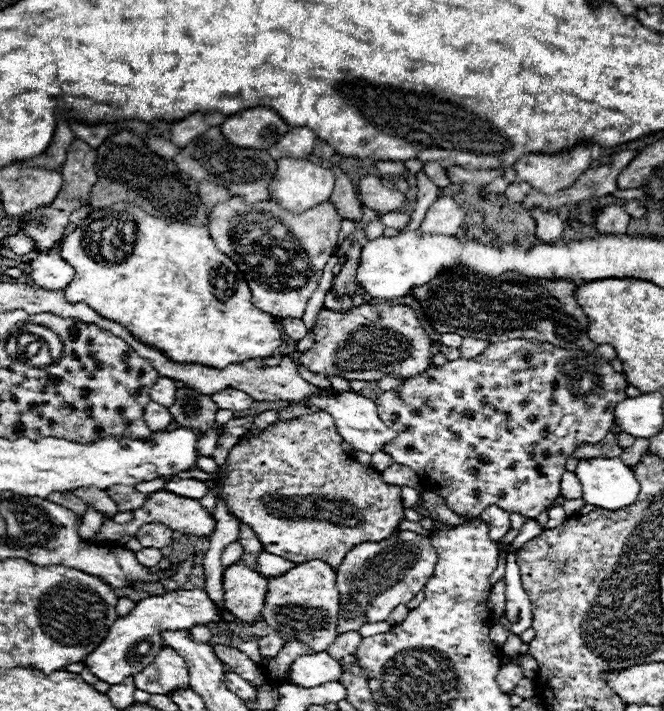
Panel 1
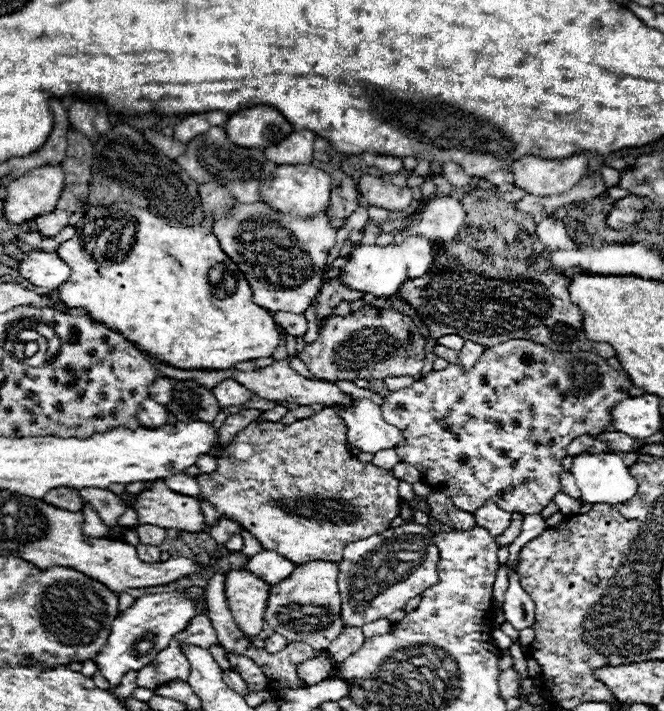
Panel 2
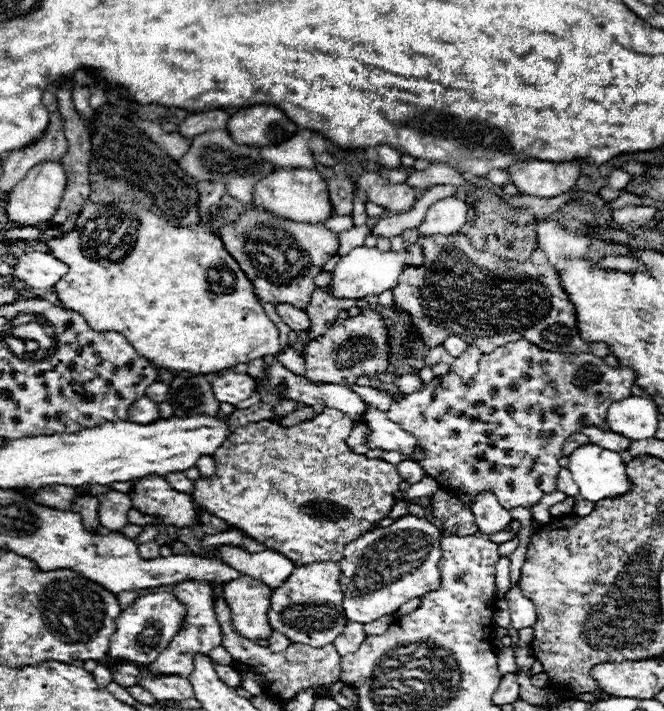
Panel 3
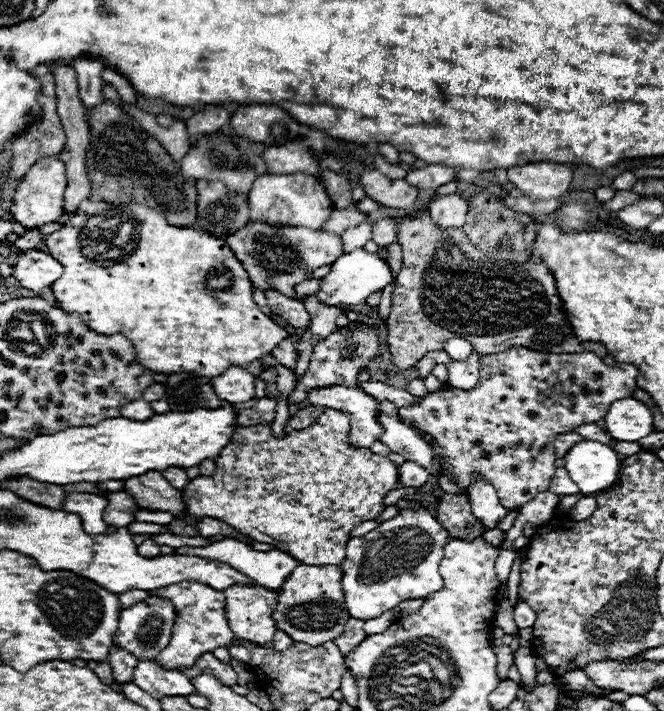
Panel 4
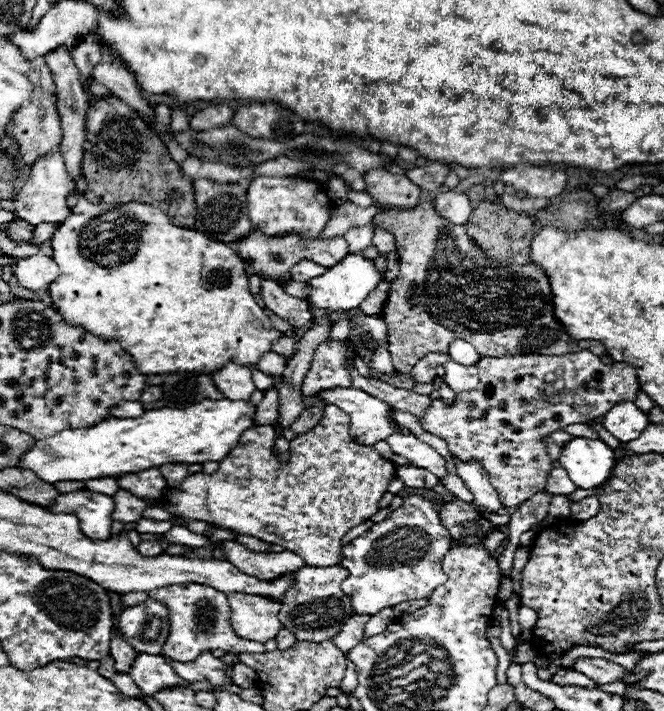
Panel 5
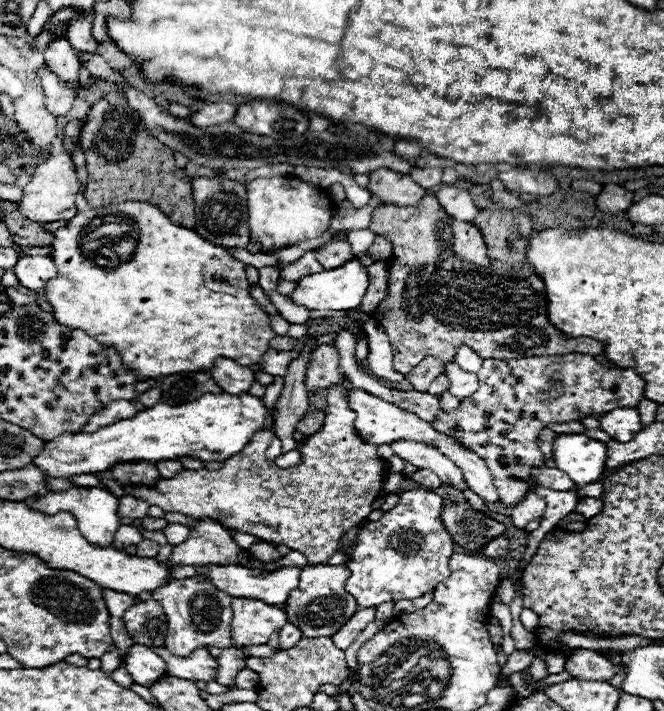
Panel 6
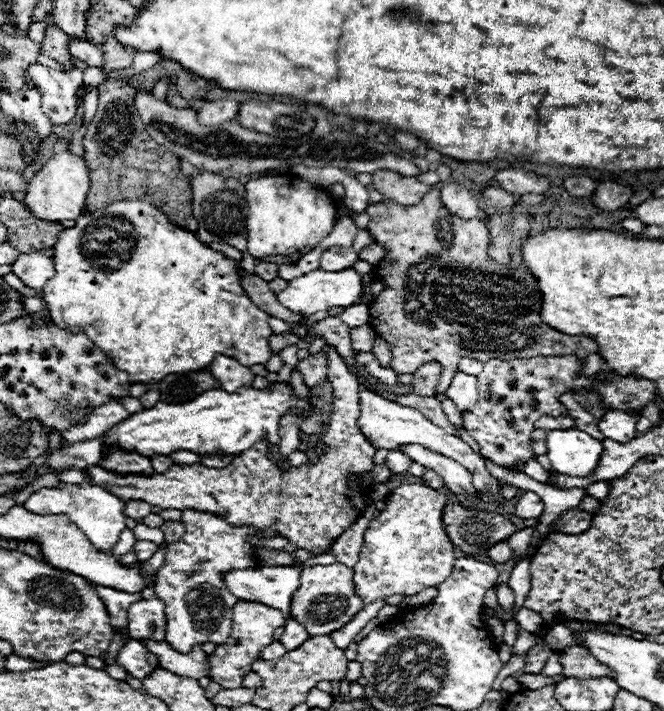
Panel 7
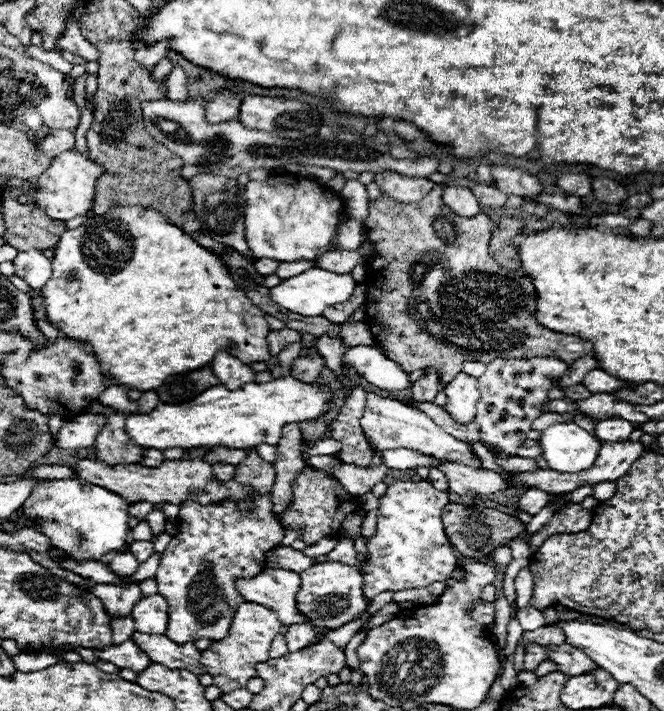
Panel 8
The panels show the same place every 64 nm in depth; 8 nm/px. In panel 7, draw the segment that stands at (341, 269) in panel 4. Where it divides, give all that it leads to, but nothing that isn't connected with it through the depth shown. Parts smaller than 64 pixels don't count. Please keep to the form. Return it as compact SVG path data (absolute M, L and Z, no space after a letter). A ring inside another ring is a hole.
M352 268L340 270L340 272L324 272L324 270L312 270L300 278L294 278L288 282L288 288L280 294L276 294L278 302L292 312L302 314L314 314L328 308L348 308L356 304L356 300L362 296L362 276Z

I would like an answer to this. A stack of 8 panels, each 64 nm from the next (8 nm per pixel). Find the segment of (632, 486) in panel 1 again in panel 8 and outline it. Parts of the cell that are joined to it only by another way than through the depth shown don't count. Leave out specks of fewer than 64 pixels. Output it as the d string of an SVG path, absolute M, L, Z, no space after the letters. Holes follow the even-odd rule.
M574 422L554 424L542 432L542 456L556 472L582 472L592 468L602 442Z

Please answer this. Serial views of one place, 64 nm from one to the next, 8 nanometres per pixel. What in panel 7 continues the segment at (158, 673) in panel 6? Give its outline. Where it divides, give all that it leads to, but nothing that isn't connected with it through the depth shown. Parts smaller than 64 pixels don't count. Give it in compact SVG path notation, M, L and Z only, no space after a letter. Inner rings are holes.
M130 640L120 648L118 666L126 668L130 676L136 676L138 680L142 680L142 678L148 678L156 668L160 668L160 660L142 642Z

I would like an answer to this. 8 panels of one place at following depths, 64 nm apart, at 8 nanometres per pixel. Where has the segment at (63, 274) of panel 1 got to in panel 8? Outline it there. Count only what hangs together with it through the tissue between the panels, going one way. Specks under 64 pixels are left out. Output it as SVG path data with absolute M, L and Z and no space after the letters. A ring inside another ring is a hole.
M42 250L20 252L12 264L16 276L20 276L32 290L40 290L52 278L52 262L42 254Z

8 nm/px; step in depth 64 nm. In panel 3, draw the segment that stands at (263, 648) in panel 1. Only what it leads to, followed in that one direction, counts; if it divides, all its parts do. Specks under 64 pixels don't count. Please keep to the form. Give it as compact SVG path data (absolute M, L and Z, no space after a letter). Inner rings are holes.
M272 632L272 636L268 638L268 648L272 648L274 652L282 652L284 648L288 648L292 642L284 636L284 634L280 634L280 632Z

